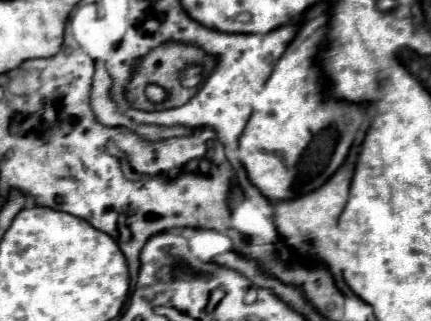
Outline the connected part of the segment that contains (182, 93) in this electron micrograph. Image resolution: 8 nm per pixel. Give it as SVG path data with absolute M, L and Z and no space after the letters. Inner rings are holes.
M169 40L157 48L153 48L153 52L147 52L141 62L137 64L137 68L133 68L131 72L131 80L127 84L127 90L125 90L125 98L129 100L129 104L137 110L147 110L147 112L153 112L153 110L161 110L161 108L177 108L181 104L185 104L185 100L191 100L195 94L197 94L197 88L183 88L181 84L181 70L189 64L203 64L205 68L205 74L209 76L209 72L213 72L213 64L217 64L217 56L209 56L201 46L197 44L181 44L177 40ZM149 84L159 84L163 86L167 92L169 92L169 100L165 100L163 104L153 104L145 98L145 88Z

